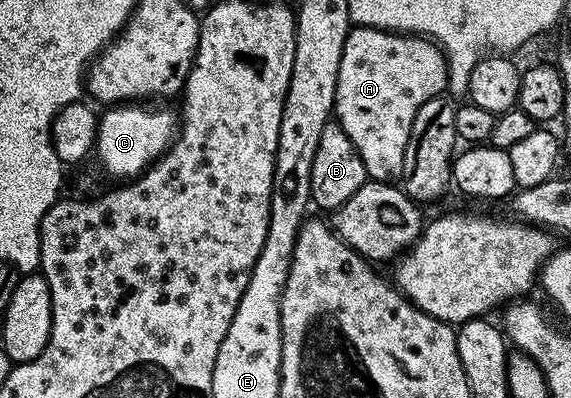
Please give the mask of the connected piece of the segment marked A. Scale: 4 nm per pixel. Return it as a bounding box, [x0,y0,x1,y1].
[334,25,448,183]

